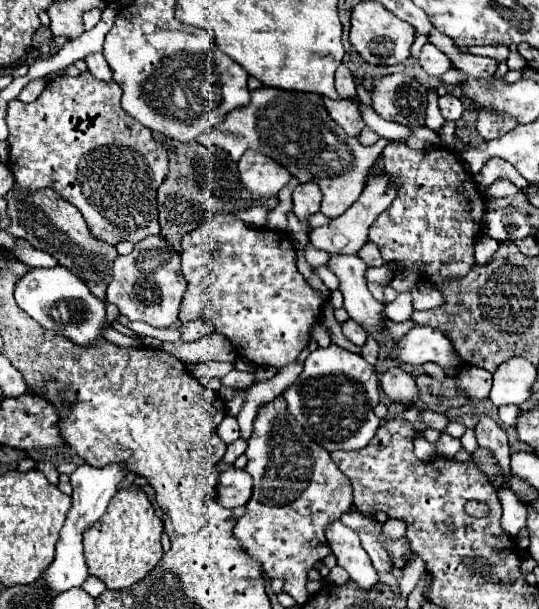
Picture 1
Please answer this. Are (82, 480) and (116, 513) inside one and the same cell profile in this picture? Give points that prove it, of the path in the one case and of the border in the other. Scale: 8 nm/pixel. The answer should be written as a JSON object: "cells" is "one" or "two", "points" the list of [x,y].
{"cells":"two","points":[[89,576],[84,555],[83,536],[95,522],[102,518],[102,515],[105,515],[110,499],[117,492]]}

